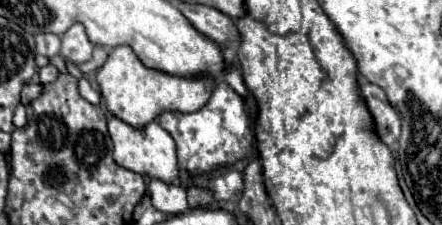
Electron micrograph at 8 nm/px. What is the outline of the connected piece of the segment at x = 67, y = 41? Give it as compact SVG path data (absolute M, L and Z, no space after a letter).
M75 23L67 29L67 33L61 37L61 55L73 63L85 63L91 59L93 43L89 41L83 23Z

